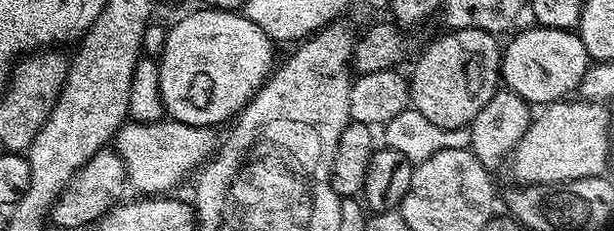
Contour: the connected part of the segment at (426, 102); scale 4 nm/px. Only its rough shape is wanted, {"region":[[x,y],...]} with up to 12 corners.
{"region":[[443,32],[409,74],[410,105],[474,124],[500,88],[499,38]]}

